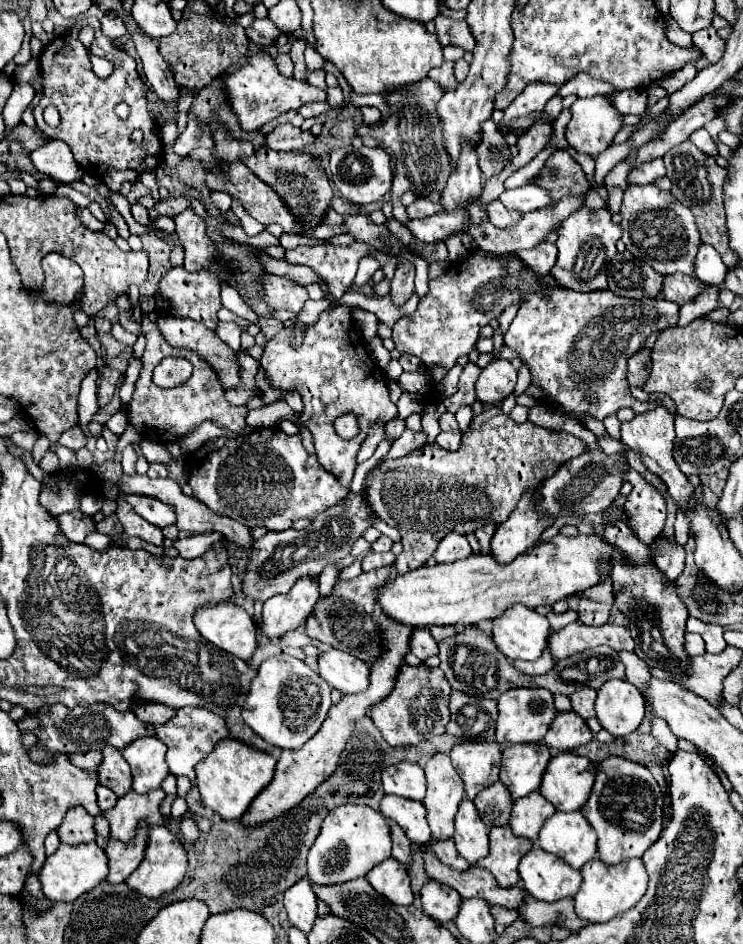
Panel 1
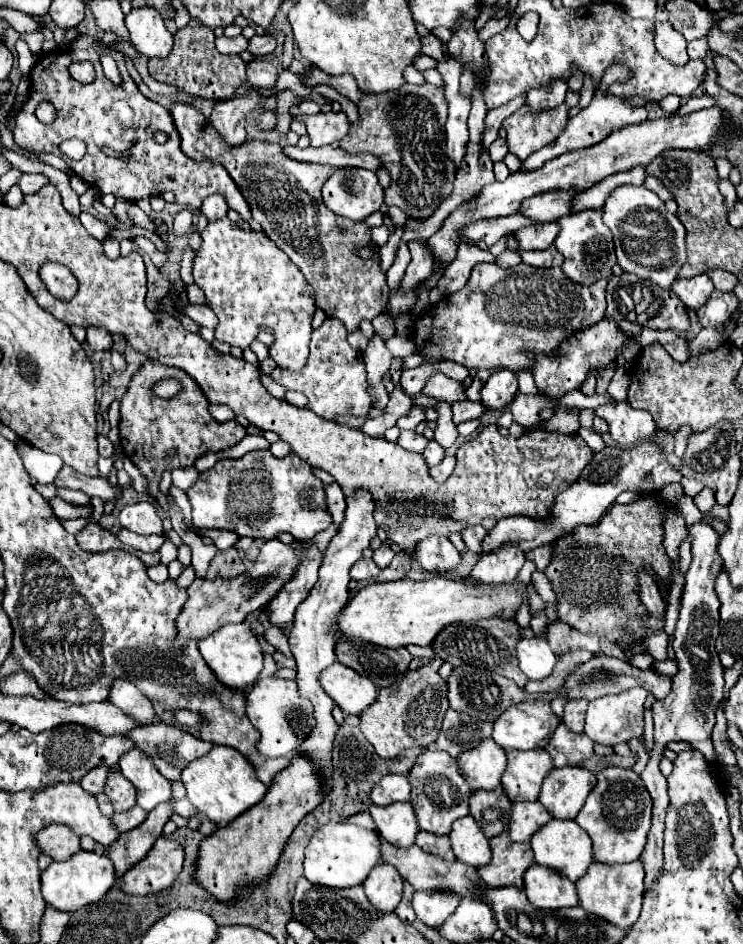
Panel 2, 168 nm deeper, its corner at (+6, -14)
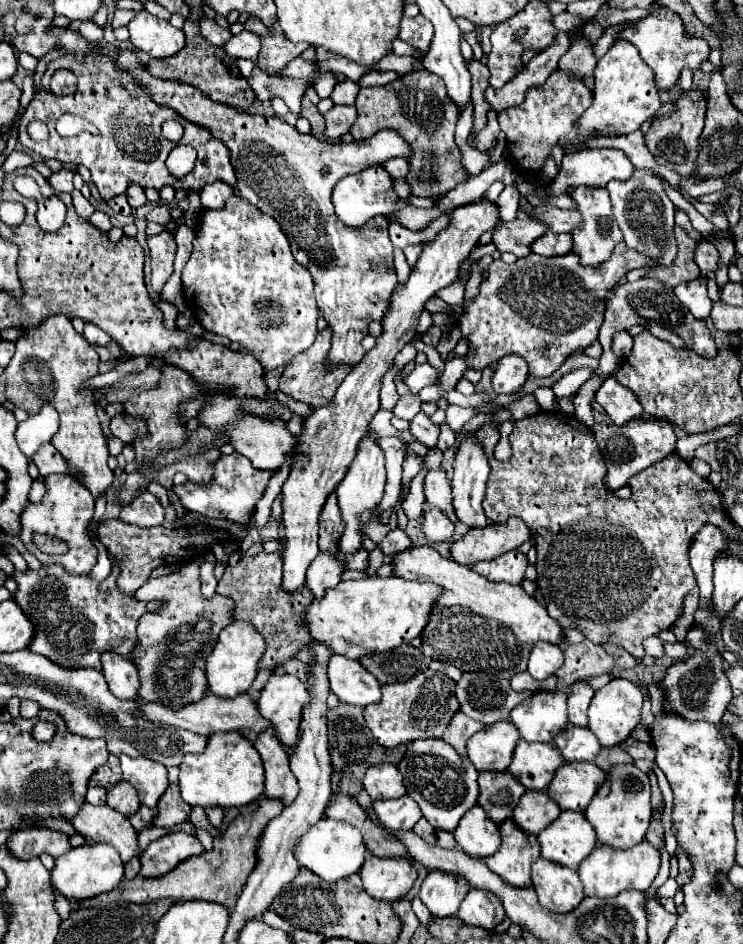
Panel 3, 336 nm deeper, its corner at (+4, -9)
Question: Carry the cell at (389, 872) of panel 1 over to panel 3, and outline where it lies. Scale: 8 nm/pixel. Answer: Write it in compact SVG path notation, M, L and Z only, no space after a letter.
M373 856L361 866L359 876L371 898L395 902L411 890L417 870L409 860L403 858Z

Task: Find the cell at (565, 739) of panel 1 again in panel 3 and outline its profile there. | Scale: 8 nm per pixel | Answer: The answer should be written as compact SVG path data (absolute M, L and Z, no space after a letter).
M567 724L567 728L561 734L557 734L553 742L561 750L563 758L569 762L593 760L601 750L599 740L595 738L595 734L589 728L579 728L573 724Z

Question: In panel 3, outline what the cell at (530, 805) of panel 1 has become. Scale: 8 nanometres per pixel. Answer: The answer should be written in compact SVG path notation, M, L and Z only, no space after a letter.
M527 790L513 810L513 822L525 834L539 834L561 814L561 808L545 794Z

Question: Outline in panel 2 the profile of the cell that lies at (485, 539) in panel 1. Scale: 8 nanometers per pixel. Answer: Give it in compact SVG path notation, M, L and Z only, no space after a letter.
M471 525L471 527L465 527L465 529L463 529L461 537L463 537L467 549L471 549L473 553L481 553L481 541L483 541L483 535L485 535L485 533L487 533L485 527L481 527L481 525Z

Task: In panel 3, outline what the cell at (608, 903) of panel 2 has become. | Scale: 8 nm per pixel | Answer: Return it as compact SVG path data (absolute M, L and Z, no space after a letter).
M645 840L629 850L611 850L609 846L595 846L595 850L579 866L579 878L583 882L585 896L611 898L625 890L649 890L653 878L659 872L659 858L659 852Z

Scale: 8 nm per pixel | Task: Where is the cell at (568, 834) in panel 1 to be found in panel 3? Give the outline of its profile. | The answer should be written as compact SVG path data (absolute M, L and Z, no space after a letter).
M561 812L555 822L537 834L537 840L545 860L553 860L571 870L577 870L597 844L595 830L583 812Z

